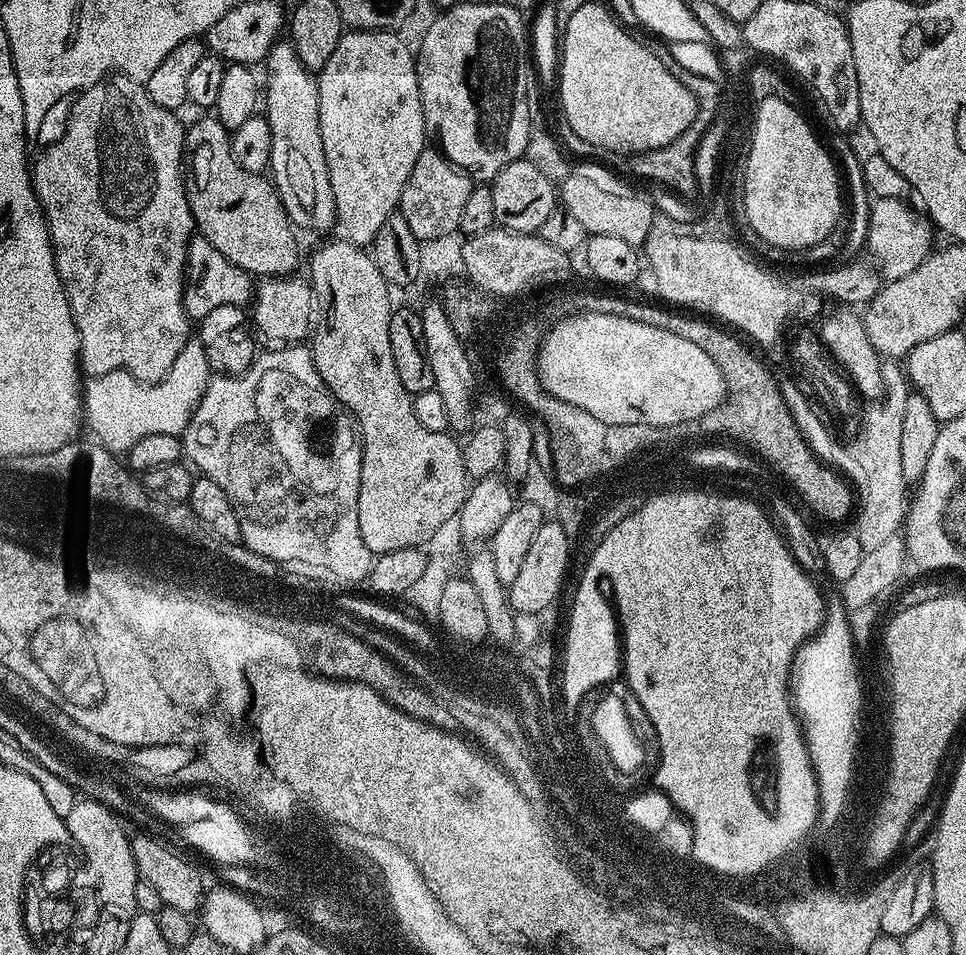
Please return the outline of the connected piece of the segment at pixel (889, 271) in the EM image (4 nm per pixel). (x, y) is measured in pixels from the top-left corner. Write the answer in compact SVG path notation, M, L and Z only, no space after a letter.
M878 196L871 201L866 213L866 239L868 238L868 252L872 255L870 260L885 281L897 280L905 274L911 274L913 270L918 270L918 266L922 266L922 262L934 248L933 225L919 211L916 213L908 202L904 198Z

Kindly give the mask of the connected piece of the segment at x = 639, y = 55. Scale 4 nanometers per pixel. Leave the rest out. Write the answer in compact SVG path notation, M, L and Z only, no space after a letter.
M580 4L562 24L560 57L560 104L568 119L571 135L585 145L605 148L608 154L635 154L666 146L682 134L696 117L696 98L692 91L673 74L671 67L660 61L655 51L639 44L619 19L603 4Z

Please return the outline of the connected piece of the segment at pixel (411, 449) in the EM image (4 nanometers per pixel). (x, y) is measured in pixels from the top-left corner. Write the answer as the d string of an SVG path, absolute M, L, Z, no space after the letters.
M346 238L340 240L328 240L312 256L312 276L310 283L314 293L315 303L324 311L324 317L319 317L318 323L314 328L314 335L310 340L312 357L320 377L326 382L326 386L331 390L332 395L347 411L351 412L356 418L356 423L360 429L364 453L362 454L362 474L360 475L360 498L358 500L358 525L361 527L362 540L367 547L375 554L388 551L402 550L403 547L419 548L423 545L436 530L451 515L459 513L460 507L464 504L464 499L468 497L470 487L470 477L464 468L462 448L452 436L447 436L444 432L435 432L432 428L427 428L420 421L420 416L416 413L416 408L412 405L414 400L413 393L402 386L402 378L398 378L398 370L394 370L394 354L390 354L390 318L394 311L390 286L382 278L378 266L374 266L371 255L361 245L351 244Z

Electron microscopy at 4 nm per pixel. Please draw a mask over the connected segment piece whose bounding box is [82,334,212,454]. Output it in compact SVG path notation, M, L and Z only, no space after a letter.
M189 335L174 365L157 383L144 384L124 369L89 377L82 388L85 423L95 433L97 441L115 454L126 454L142 438L152 434L179 437L188 428L211 377L209 359L200 336Z

